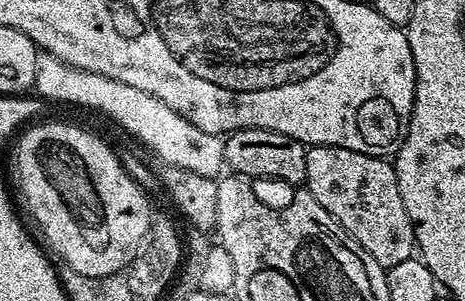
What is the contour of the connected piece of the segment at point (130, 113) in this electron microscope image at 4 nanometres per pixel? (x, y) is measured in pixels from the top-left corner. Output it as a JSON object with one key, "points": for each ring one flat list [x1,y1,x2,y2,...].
{"points":[[40,53,36,57,34,91,37,91,35,92,37,96,45,95,48,99,61,99,64,103,93,107,94,110,109,115,108,119,113,124,121,126,136,143,137,141,145,143,160,158,158,160,161,164,192,170,194,173,201,174,202,177,213,180,225,170,224,139,221,136,206,133,198,129,198,125,190,125,190,121,174,113,174,109,170,109,166,101,142,89,134,89,134,85,122,85,122,81,114,81,98,73,71,67,58,57]]}

